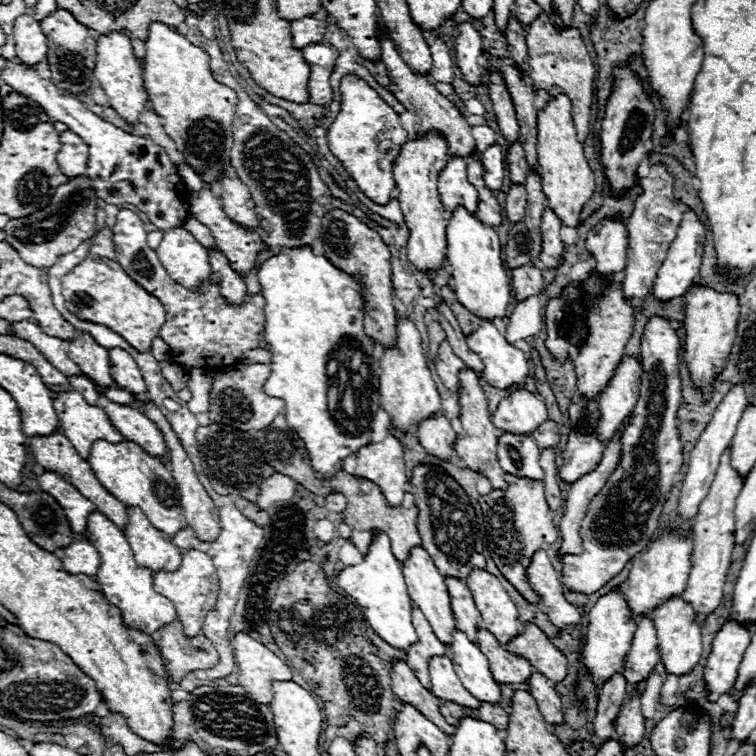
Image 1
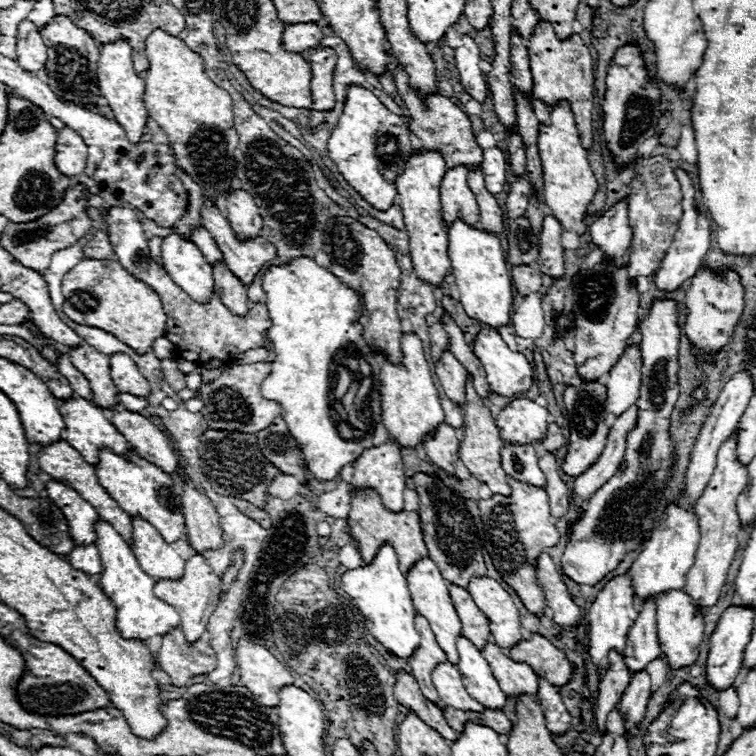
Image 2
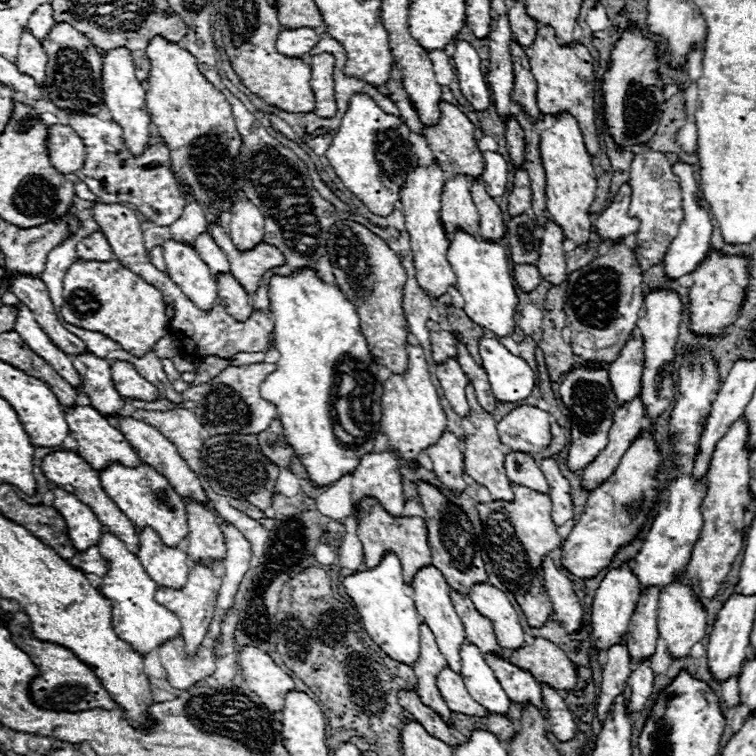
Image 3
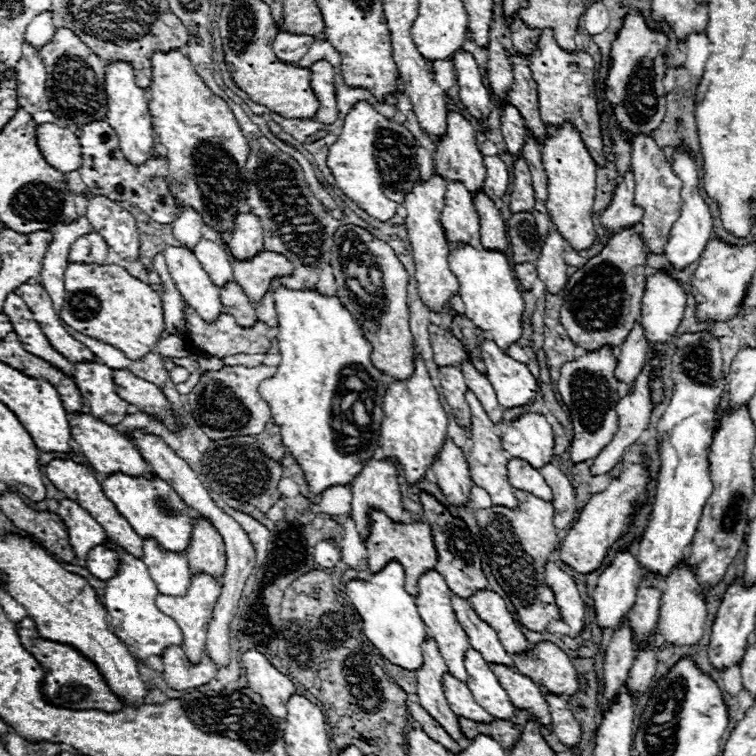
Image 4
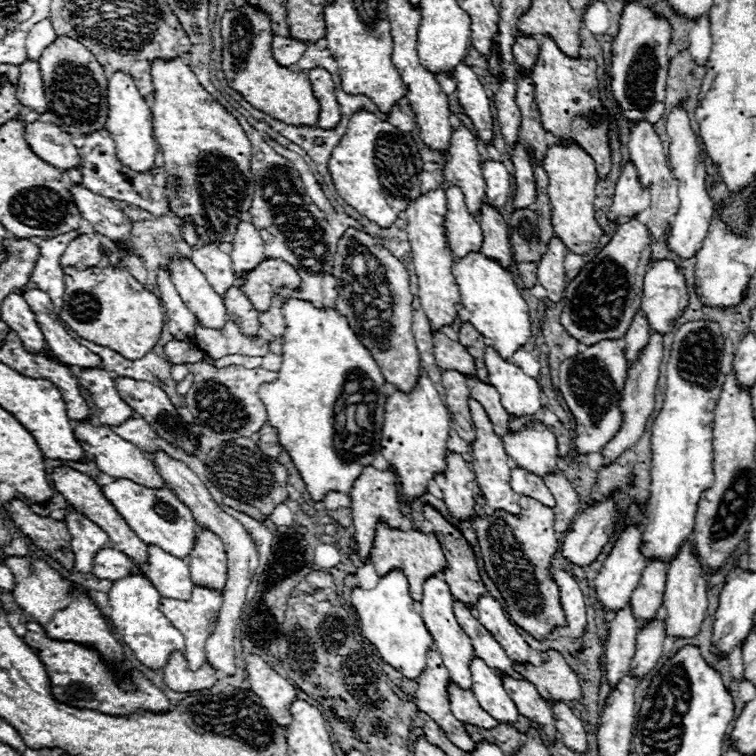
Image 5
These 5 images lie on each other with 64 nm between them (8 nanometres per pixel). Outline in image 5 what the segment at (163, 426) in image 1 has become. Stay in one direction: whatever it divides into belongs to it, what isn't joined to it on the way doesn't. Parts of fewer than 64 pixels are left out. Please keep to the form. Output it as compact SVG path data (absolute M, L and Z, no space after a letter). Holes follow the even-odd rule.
M204 528L196 536L196 544L194 550L190 552L188 564L196 586L214 588L214 592L218 594L224 592L226 578L228 578L228 562L226 562L222 540L216 534Z

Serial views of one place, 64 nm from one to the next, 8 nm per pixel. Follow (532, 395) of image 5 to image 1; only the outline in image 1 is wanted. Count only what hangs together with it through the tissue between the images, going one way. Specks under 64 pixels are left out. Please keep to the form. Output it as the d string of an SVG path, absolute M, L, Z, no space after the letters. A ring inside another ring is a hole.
M484 322L474 334L466 338L466 342L482 358L484 380L490 386L508 390L512 386L526 384L530 376L528 358L522 350L510 346L492 322Z

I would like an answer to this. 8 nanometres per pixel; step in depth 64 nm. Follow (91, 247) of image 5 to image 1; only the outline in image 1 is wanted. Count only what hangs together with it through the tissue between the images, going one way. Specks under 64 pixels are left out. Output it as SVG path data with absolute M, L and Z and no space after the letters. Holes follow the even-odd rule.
M102 228L102 230L98 230L94 234L92 248L90 248L90 256L102 256L102 258L116 260L114 242L112 242L112 230L110 228Z

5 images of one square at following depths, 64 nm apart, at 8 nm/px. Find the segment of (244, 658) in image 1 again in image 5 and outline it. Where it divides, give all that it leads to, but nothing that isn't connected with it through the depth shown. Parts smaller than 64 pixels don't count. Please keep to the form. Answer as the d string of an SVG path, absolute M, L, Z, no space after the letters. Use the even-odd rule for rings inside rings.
M250 654L246 656L246 672L250 680L250 690L262 698L270 716L280 726L290 726L290 704L296 700L294 686L278 676L260 656Z

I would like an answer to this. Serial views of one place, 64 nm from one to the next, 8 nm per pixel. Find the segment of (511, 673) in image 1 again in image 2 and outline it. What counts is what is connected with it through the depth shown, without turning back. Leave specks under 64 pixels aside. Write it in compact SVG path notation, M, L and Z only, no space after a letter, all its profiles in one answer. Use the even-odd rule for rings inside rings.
M490 642L482 650L482 656L486 656L486 662L490 664L490 668L494 668L494 676L498 676L498 684L502 684L502 690L508 696L536 696L538 676L528 664L510 660L500 652L500 648L494 642Z

